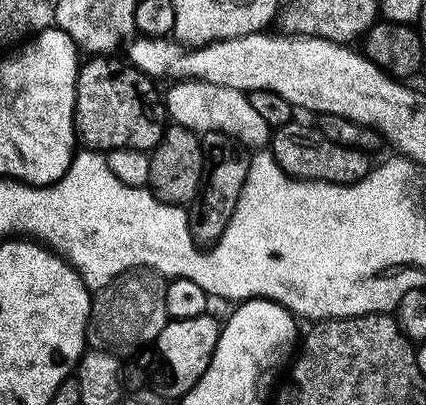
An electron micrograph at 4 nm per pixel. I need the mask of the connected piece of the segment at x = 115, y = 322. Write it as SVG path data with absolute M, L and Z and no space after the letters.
M137 268L127 274L119 274L108 286L99 287L92 294L87 345L98 350L121 352L131 346L155 343L164 325L170 321L165 285L165 279L155 270Z

